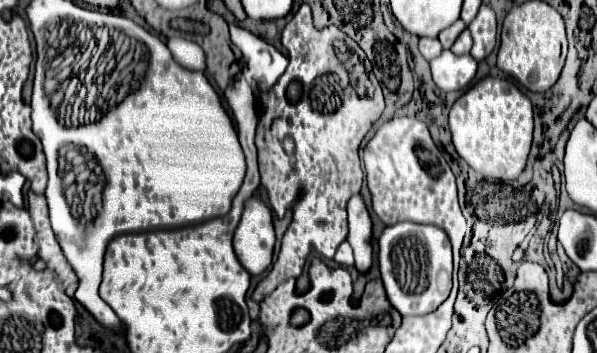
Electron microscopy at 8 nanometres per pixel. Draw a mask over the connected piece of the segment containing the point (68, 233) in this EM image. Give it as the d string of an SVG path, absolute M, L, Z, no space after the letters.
M134 21L122 31L130 37L130 55L128 59L114 59L114 47L106 47L100 57L100 65L104 65L104 89L108 89L108 113L86 127L80 129L66 129L66 139L62 139L62 147L74 141L74 145L84 145L90 149L106 175L106 187L102 191L102 211L94 223L82 227L82 223L70 223L70 205L62 195L58 165L50 165L50 181L46 187L46 199L50 209L50 223L58 237L58 243L70 261L72 269L80 277L80 285L76 289L74 299L88 309L88 313L108 331L122 333L120 319L114 315L108 303L102 301L98 295L98 287L102 281L102 257L106 245L112 237L122 233L140 233L150 229L172 229L192 223L202 223L208 219L216 219L226 215L232 207L232 199L240 191L246 161L242 147L238 143L236 129L232 125L230 115L222 107L222 101L214 87L208 83L204 73L188 71L174 63L170 49L162 43L156 35L148 33Z

